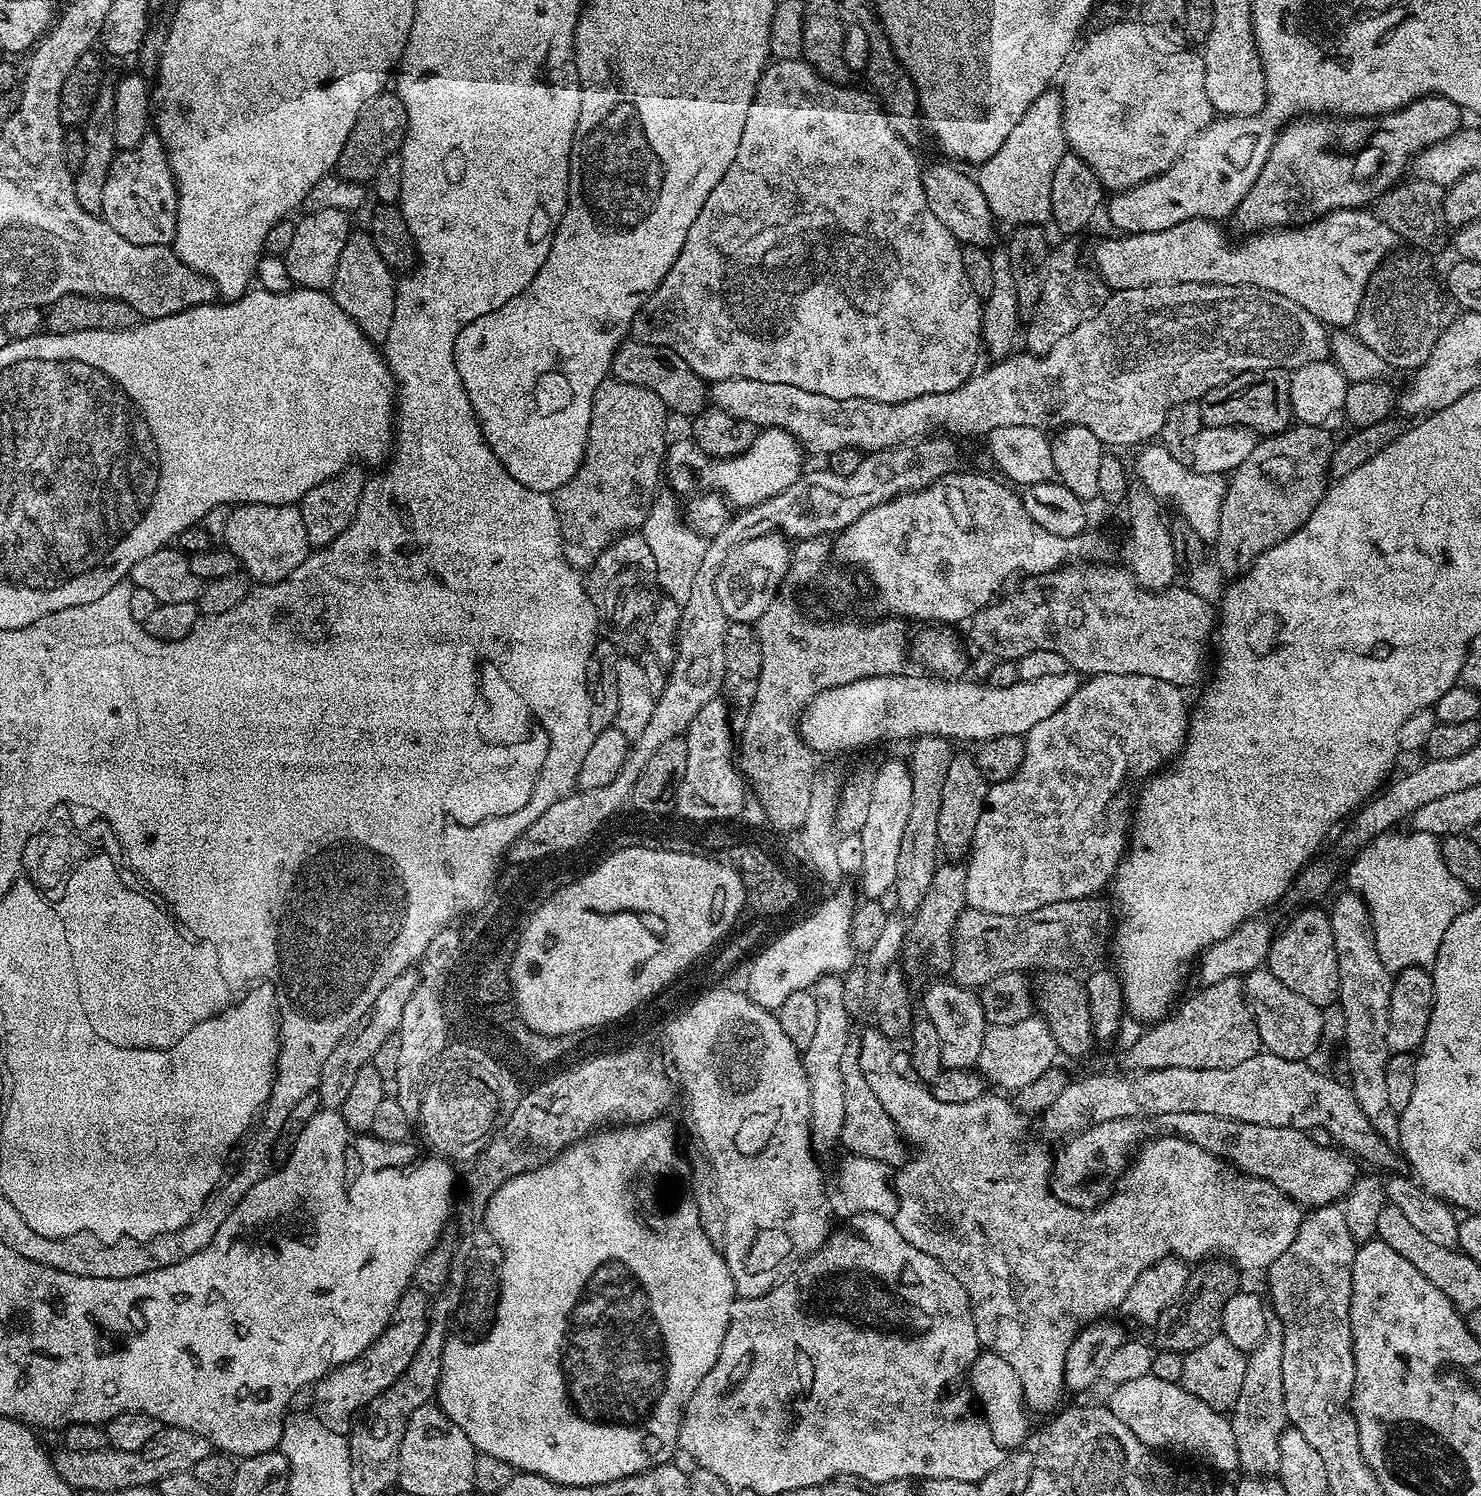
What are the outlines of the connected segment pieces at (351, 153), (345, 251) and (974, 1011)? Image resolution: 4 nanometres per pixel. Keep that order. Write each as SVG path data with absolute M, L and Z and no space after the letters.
M385 90L375 96L358 114L354 130L350 130L346 146L342 146L342 154L335 166L340 179L367 185L374 178L374 174L378 174L378 166L382 166L386 158L399 153L400 143L403 142L407 129L406 106L402 106L395 91Z
M353 231L346 246L342 246L342 258L338 258L338 270L334 270L334 282L330 295L351 320L362 330L362 334L373 344L383 345L390 334L390 322L394 322L394 302L398 283L393 269L378 254L371 235L367 231Z
M932 984L924 992L923 1015L934 1022L942 1038L942 1062L944 1068L963 1068L972 1070L980 1063L982 1038L986 1038L990 1027L980 1005L980 997L973 989L963 988L961 984Z

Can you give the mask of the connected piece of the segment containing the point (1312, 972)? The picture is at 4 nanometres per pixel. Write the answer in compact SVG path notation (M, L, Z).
M1304 906L1292 916L1288 925L1281 927L1272 939L1268 951L1266 967L1282 982L1282 986L1302 994L1314 1006L1322 1010L1327 1004L1335 1005L1340 995L1340 974L1338 972L1338 954L1334 946L1334 930L1329 913L1320 906Z

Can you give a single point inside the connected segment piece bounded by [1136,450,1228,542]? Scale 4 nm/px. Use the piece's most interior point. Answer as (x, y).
(1197, 496)

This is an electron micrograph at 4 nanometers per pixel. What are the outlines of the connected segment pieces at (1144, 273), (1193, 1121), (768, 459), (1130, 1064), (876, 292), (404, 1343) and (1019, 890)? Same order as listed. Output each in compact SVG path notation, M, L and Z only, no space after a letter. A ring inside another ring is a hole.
M1340 208L1312 224L1252 234L1233 248L1220 227L1215 220L1187 220L1170 230L1104 240L1096 248L1095 271L1112 290L1151 284L1254 286L1282 294L1325 325L1344 330L1355 325L1365 283L1398 245L1394 230L1363 208Z
M1175 1112L1163 1117L1163 1131L1186 1136L1207 1152L1223 1158L1245 1176L1257 1176L1270 1182L1278 1191L1301 1206L1323 1206L1343 1201L1357 1187L1356 1164L1349 1153L1339 1147L1315 1144L1307 1131L1278 1126L1254 1126L1237 1120L1218 1118L1214 1114Z
M766 428L757 431L754 442L750 447L745 452L739 452L737 456L731 458L708 456L691 439L685 438L685 440L678 441L677 444L669 443L667 445L666 480L667 483L668 480L672 483L668 484L671 491L676 494L683 494L682 492L692 494L697 490L704 494L710 491L718 492L727 499L729 505L741 510L754 507L768 498L774 498L776 494L782 494L782 490L786 490L788 486L793 485L795 480L805 471L804 459L806 459L806 453L800 447L800 443L786 430L778 430L777 428Z
M1227 976L1201 989L1167 1018L1145 1027L1148 1029L1129 1046L1124 1056L1125 1069L1229 1068L1246 1062L1246 1058L1254 1058L1261 1051L1258 1026L1244 999L1243 979Z
M803 59L799 60L777 60L765 67L764 73L756 87L754 98L750 102L750 114L746 114L746 127L742 130L742 142L738 142L738 154L734 154L734 162L730 162L730 170L722 174L722 182L710 190L706 198L706 206L694 218L694 226L690 226L690 234L686 234L686 242L674 258L674 266L670 266L670 274L662 278L658 290L648 296L648 300L638 310L638 314L632 320L631 335L641 340L643 344L653 344L674 350L690 370L694 370L706 382L714 380L725 380L726 378L755 378L758 382L783 382L785 386L799 386L802 390L810 390L810 394L826 394L826 398L866 398L870 402L906 402L910 398L918 398L922 394L946 394L958 386L962 386L977 371L976 359L982 356L982 341L980 338L980 327L982 326L982 314L984 309L978 294L970 290L970 278L966 278L966 269L962 266L962 245L960 241L938 222L934 210L930 210L930 202L926 202L926 190L922 186L922 163L915 156L913 145L908 144L890 126L887 112L882 110L882 105L871 91L863 87L852 88L842 84L834 84L830 80L819 76L814 69Z
M414 1286L409 1287L408 1291L402 1294L392 1320L384 1327L384 1333L357 1360L332 1369L327 1376L316 1381L314 1413L328 1430L347 1437L358 1414L363 1413L371 1400L378 1398L390 1386L394 1386L402 1370L410 1366L410 1358L418 1354L418 1346L422 1346L422 1338L428 1329L428 1304L430 1297L426 1293L419 1292Z
M1102 674L1085 679L1074 698L1066 702L1050 718L1038 722L1034 730L1024 737L1024 757L1022 766L1006 782L991 785L988 789L988 801L984 804L982 818L978 818L978 830L974 830L971 849L966 857L966 898L968 907L986 910L990 914L1006 914L1017 916L1034 910L1042 910L1042 906L1057 904L1063 900L1087 900L1100 894L1109 887L1116 867L1124 859L1124 853L1130 843L1130 812L1124 809L1119 800L1120 791L1124 788L1128 776L1137 782L1143 782L1149 776L1161 771L1179 753L1188 737L1190 723L1190 704L1184 701L1185 693L1170 682L1162 682L1162 678L1150 678L1146 674Z

